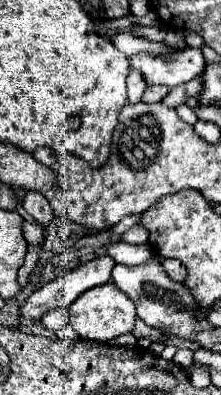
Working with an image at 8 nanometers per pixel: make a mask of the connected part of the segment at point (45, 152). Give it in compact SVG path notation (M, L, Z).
M38 148L38 150L34 152L34 158L36 158L40 164L52 168L54 172L58 172L58 168L62 168L62 166L58 166L56 162L52 164L52 150L48 150L48 148Z

